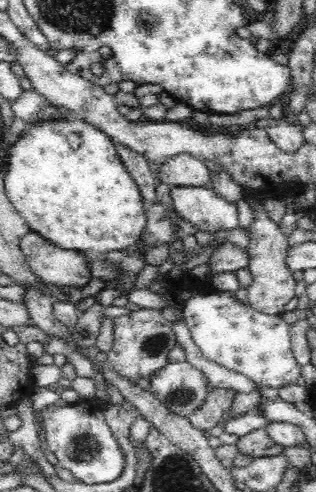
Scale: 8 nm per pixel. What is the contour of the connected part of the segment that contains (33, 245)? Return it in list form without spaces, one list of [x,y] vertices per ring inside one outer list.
[[[32,231],[18,245],[26,264],[44,284],[82,288],[93,279],[88,269],[91,254],[61,249]]]

